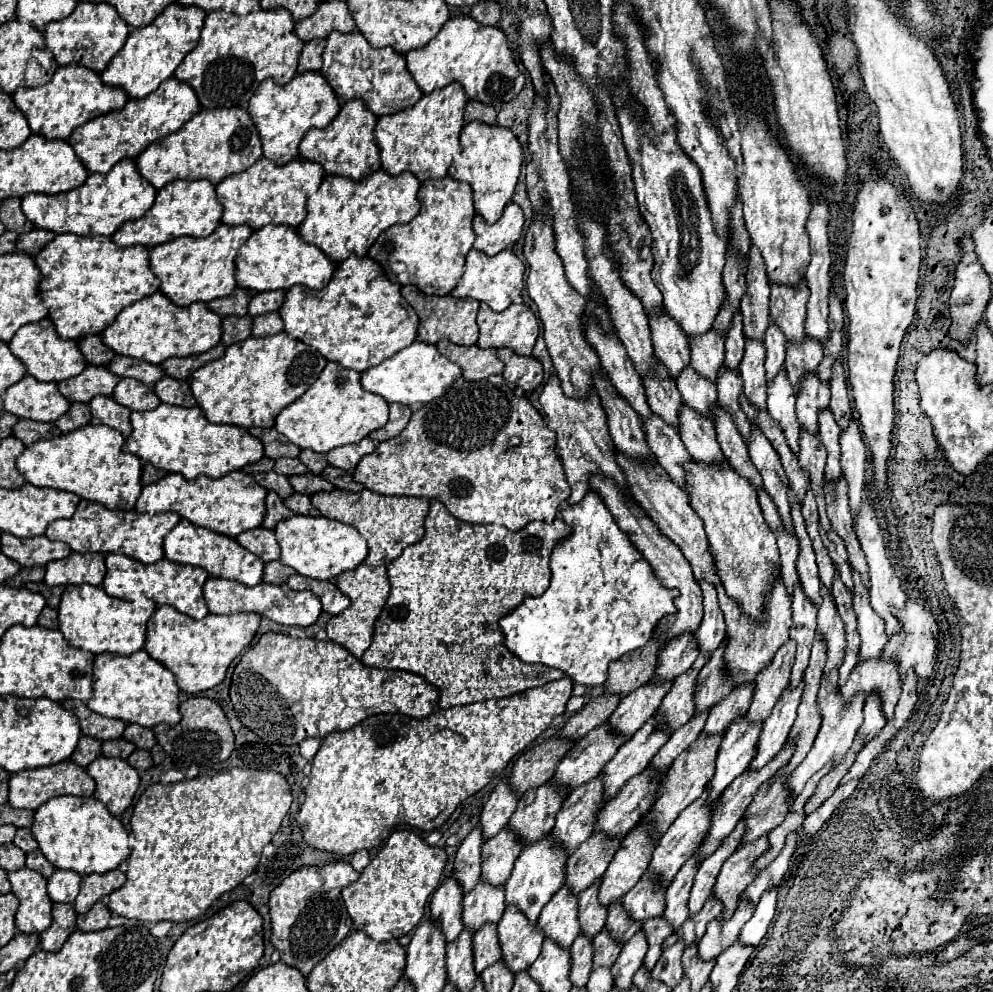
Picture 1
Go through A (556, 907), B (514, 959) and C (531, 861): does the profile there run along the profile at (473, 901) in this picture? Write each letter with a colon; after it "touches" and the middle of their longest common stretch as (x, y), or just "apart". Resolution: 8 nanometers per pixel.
A: apart
B: touches (501, 915)
C: touches (504, 896)

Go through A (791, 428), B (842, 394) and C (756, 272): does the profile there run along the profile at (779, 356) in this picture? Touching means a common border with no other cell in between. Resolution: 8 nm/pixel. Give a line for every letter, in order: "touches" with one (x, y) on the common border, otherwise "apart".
A: touches (775, 377)
B: apart
C: touches (766, 331)

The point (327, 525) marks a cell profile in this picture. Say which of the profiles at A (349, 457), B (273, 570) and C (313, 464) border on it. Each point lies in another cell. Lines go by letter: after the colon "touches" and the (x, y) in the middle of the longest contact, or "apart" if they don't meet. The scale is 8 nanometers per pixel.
A: apart
B: touches (288, 566)
C: apart

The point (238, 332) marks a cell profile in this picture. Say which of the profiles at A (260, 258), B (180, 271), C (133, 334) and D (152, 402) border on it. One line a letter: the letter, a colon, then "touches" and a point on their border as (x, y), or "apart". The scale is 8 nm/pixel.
A: apart
B: apart
C: touches (221, 329)
D: apart

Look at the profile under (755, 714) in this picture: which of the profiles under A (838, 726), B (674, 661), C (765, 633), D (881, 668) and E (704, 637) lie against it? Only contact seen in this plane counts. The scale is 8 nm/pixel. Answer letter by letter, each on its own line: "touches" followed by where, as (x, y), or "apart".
A: apart
B: apart
C: touches (772, 660)
D: apart
E: apart

